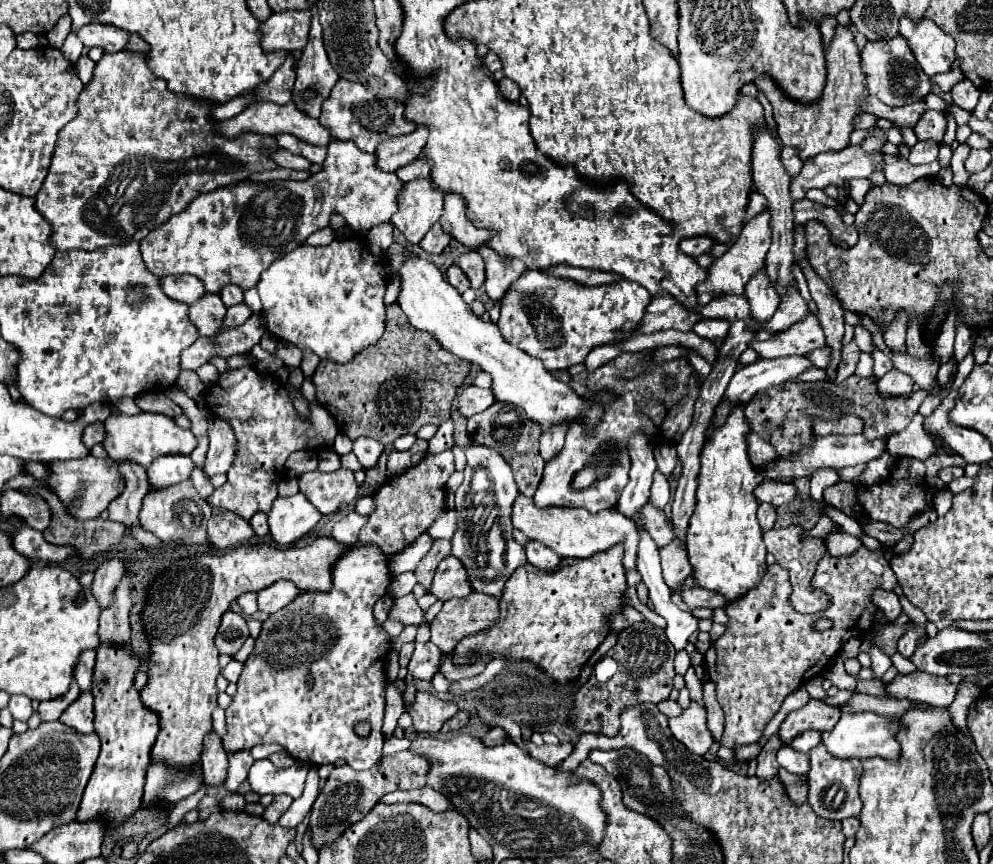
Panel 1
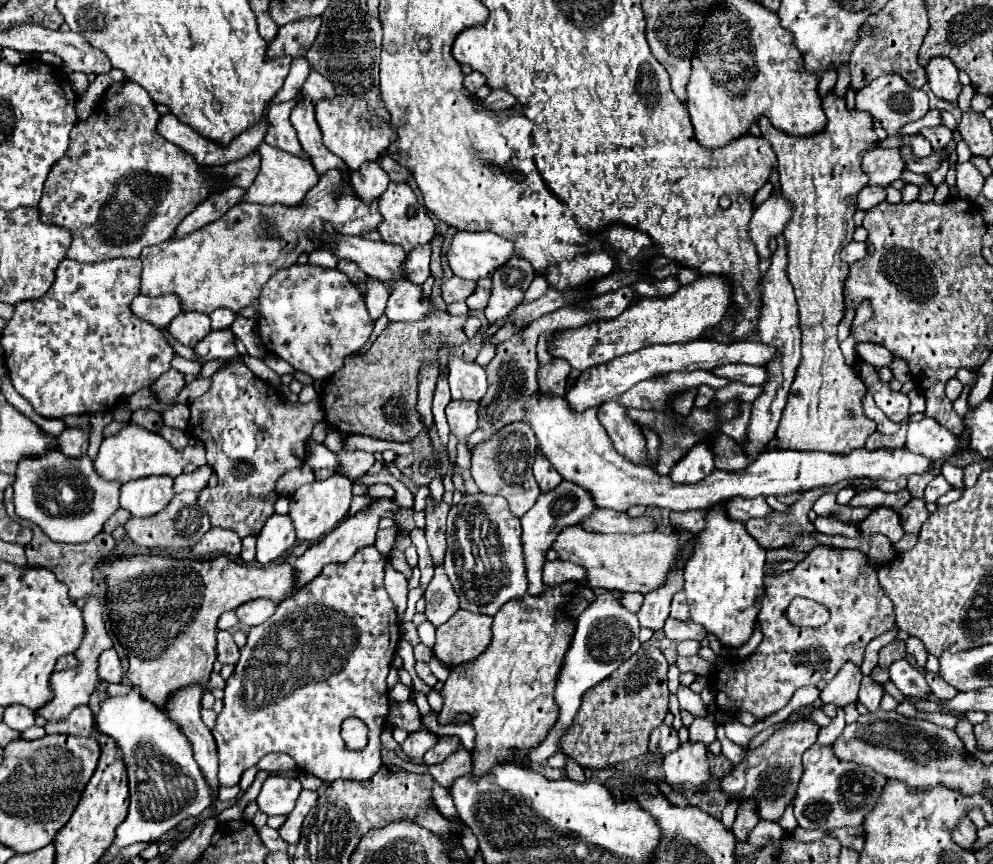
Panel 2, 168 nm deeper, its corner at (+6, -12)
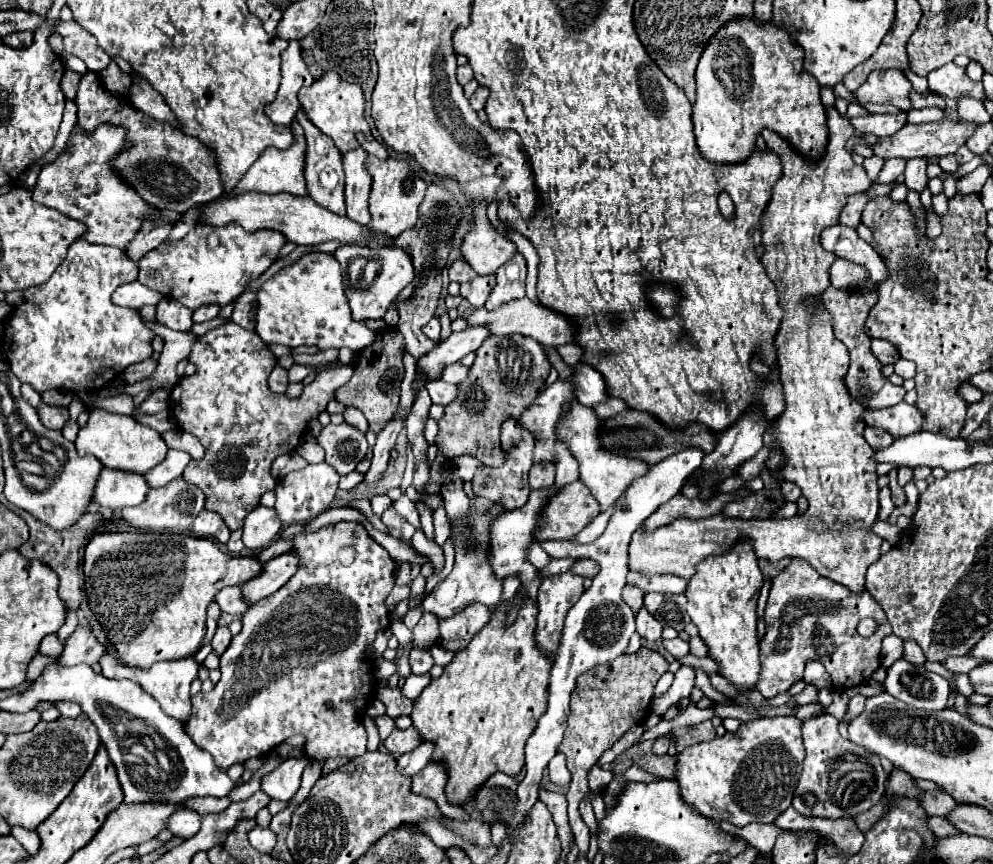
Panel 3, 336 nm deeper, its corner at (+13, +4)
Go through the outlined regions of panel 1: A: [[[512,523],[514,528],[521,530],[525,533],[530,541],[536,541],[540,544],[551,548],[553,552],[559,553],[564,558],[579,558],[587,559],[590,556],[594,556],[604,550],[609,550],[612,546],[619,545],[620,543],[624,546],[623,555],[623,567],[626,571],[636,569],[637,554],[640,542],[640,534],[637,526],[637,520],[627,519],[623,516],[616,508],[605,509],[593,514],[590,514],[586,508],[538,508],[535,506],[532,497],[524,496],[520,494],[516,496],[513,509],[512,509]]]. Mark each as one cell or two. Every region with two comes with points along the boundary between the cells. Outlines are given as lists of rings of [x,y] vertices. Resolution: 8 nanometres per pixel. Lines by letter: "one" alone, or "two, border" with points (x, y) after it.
A: one

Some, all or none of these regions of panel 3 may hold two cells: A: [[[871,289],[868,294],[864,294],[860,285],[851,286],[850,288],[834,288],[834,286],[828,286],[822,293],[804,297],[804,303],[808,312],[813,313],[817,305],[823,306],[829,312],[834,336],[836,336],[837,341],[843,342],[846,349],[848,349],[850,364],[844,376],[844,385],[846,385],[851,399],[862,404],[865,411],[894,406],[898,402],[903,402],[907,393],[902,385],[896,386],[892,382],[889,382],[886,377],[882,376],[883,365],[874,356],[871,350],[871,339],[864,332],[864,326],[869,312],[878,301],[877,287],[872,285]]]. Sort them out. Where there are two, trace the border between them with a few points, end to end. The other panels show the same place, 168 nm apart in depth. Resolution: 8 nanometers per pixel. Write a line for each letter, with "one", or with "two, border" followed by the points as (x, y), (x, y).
A: one

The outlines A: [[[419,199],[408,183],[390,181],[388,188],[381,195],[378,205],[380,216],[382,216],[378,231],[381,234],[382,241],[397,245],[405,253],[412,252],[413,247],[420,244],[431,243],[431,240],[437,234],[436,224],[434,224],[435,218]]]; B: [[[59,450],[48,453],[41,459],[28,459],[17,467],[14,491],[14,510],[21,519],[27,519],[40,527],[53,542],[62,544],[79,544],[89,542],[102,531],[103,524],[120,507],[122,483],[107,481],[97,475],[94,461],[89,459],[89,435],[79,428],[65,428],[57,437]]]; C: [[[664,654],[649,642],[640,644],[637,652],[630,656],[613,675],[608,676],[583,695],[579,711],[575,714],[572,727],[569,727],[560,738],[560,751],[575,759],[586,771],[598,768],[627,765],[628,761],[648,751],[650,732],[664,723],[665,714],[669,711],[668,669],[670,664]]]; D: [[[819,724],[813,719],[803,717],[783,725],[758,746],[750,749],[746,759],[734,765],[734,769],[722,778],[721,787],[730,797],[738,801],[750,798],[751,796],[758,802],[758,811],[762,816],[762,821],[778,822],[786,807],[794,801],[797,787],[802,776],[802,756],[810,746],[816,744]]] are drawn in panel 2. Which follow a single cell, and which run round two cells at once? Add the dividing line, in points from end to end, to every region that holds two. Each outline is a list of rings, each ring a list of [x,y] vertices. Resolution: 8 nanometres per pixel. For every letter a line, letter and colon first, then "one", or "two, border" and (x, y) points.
A: one
B: two, border (58, 450), (74, 458), (86, 455)
C: one
D: one

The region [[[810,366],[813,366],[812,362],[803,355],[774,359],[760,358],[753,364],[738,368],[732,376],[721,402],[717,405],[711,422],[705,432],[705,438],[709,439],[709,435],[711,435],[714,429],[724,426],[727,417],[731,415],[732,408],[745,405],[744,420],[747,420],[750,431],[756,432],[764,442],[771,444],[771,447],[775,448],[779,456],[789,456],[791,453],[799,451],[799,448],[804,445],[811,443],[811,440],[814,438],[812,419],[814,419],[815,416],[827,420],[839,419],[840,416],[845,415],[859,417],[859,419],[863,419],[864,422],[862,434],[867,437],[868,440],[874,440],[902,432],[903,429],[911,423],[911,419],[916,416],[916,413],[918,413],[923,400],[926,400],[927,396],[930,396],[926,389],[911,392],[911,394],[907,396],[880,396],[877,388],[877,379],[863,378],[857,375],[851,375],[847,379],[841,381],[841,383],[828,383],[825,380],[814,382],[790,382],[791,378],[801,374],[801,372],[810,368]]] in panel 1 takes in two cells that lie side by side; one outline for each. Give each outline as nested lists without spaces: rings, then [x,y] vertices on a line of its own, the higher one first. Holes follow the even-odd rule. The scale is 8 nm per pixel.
[[[803,355],[774,359],[760,358],[753,364],[738,368],[732,376],[721,402],[717,405],[711,422],[705,432],[705,438],[709,439],[709,435],[711,435],[714,429],[724,426],[727,417],[731,415],[732,408],[746,405],[752,400],[753,396],[758,395],[759,391],[763,391],[764,388],[778,387],[780,384],[786,383],[790,381],[791,378],[801,374],[801,372],[807,370],[807,368],[810,368],[810,366],[813,366],[812,362]]]
[[[851,375],[841,381],[841,383],[828,383],[825,380],[814,382],[788,381],[780,384],[778,387],[764,388],[763,391],[759,391],[758,395],[753,396],[752,400],[745,405],[744,420],[747,420],[750,431],[756,432],[764,442],[771,444],[771,447],[775,448],[779,456],[789,456],[791,453],[799,451],[799,448],[804,445],[811,443],[811,440],[814,438],[812,419],[814,419],[815,416],[827,420],[839,419],[840,416],[845,415],[859,417],[859,419],[863,419],[864,422],[862,434],[867,437],[868,440],[874,440],[902,432],[903,429],[911,423],[911,419],[916,416],[919,407],[923,400],[927,399],[927,396],[930,396],[930,394],[928,394],[926,389],[911,392],[911,394],[907,396],[880,396],[877,388],[877,379],[863,378],[857,375]]]

